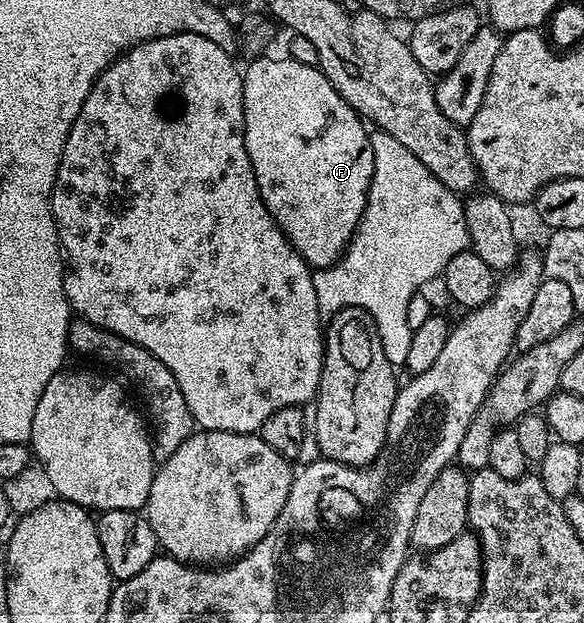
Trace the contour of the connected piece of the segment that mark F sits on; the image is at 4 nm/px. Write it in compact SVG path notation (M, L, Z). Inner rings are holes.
M281 56L281 58L268 57L255 58L249 61L242 70L244 79L244 139L246 140L246 152L250 156L254 168L254 176L258 180L258 192L262 196L270 216L274 216L274 220L282 228L288 242L304 257L309 267L333 266L339 260L340 255L344 253L349 240L354 236L356 225L360 223L360 217L366 208L370 180L374 176L372 134L356 110L335 91L334 85L326 78L319 66L298 64L298 60L287 56Z

